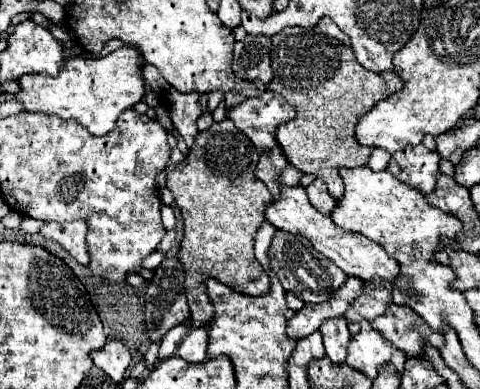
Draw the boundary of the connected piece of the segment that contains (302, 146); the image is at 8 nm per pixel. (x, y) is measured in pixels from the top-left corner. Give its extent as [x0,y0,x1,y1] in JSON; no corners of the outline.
[269,26,403,200]

